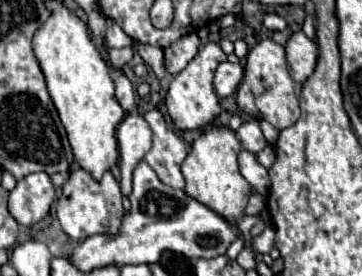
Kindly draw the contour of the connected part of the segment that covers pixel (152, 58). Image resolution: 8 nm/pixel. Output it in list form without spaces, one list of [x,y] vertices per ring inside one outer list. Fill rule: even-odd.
[[[133,41],[133,49],[143,57],[143,61],[155,71],[159,79],[165,77],[165,67],[163,67],[163,49],[153,47],[153,45],[143,45],[139,41]]]

